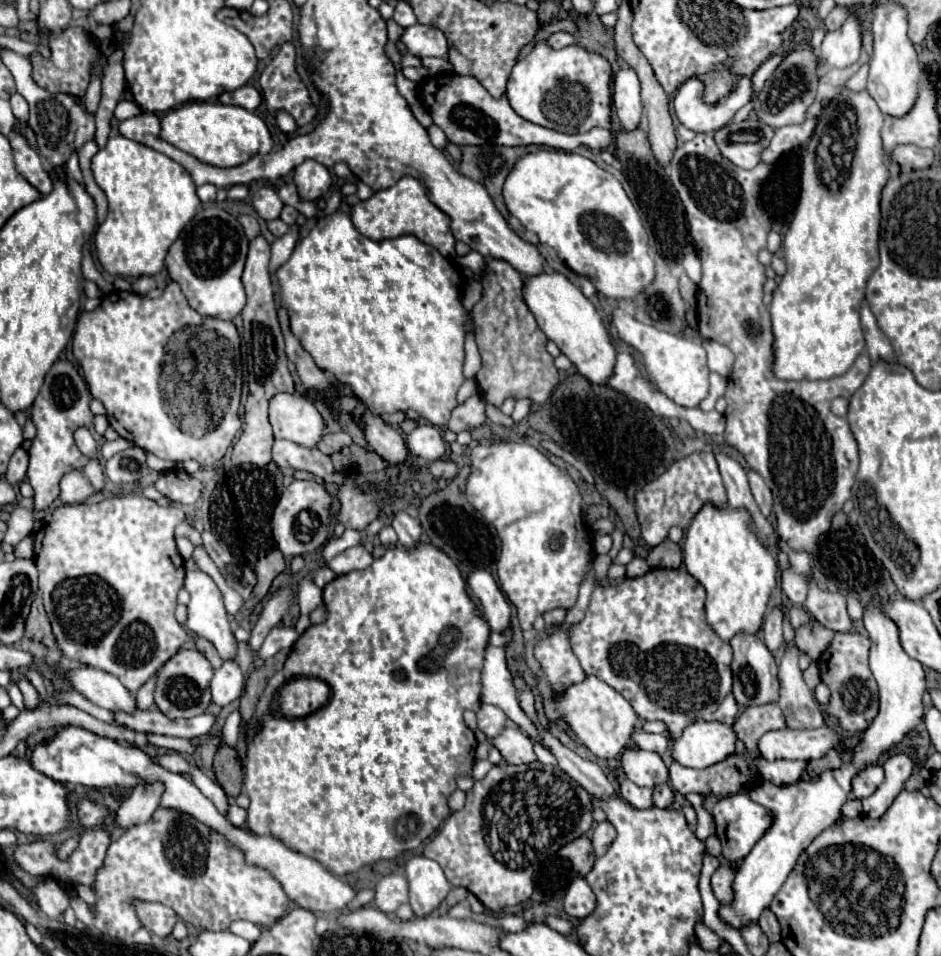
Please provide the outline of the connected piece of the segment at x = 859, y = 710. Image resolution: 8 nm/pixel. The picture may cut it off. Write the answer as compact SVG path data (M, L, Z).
M836 634L834 642L824 650L818 660L822 682L830 688L832 700L826 712L840 720L840 726L848 732L864 732L878 714L878 688L868 668L870 640L862 634Z

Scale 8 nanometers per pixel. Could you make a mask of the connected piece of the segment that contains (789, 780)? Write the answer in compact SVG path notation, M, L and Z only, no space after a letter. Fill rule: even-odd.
M754 760L760 776L768 782L772 782L774 786L786 786L786 784L794 784L800 780L802 772L806 770L806 762L802 760Z

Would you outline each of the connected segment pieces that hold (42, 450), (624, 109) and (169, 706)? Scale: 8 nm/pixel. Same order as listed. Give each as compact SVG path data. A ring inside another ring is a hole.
M58 360L50 372L46 374L46 380L44 380L44 386L40 388L40 394L38 398L34 400L34 404L30 406L30 418L34 420L36 424L36 438L32 440L32 446L30 446L30 466L28 466L28 482L30 486L34 488L34 510L46 510L56 498L58 498L58 484L60 484L60 478L72 470L72 468L84 468L88 464L88 458L76 448L76 442L74 442L74 430L80 428L80 426L92 426L92 418L94 414L90 412L88 404L90 404L92 396L88 392L88 386L84 384L84 380L80 378L78 370L66 362L66 360Z
M630 68L614 74L612 82L614 108L624 130L636 130L642 124L642 102L640 102L640 82L636 72Z
M182 648L158 670L154 702L160 708L160 712L168 718L194 718L198 714L204 714L212 702L210 680L212 680L212 666L206 660L206 656L200 654L198 650Z

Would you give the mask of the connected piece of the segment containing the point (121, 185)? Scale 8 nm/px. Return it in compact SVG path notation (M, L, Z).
M124 136L108 138L106 148L98 150L98 154L92 158L92 172L98 182L98 186L106 192L108 198L108 216L104 224L98 226L94 244L98 250L98 258L106 272L118 274L118 276L154 276L162 270L164 258L168 254L168 248L178 238L182 228L196 216L200 208L200 198L196 196L196 184L192 182L186 168L166 154L160 154L140 142L128 140Z

